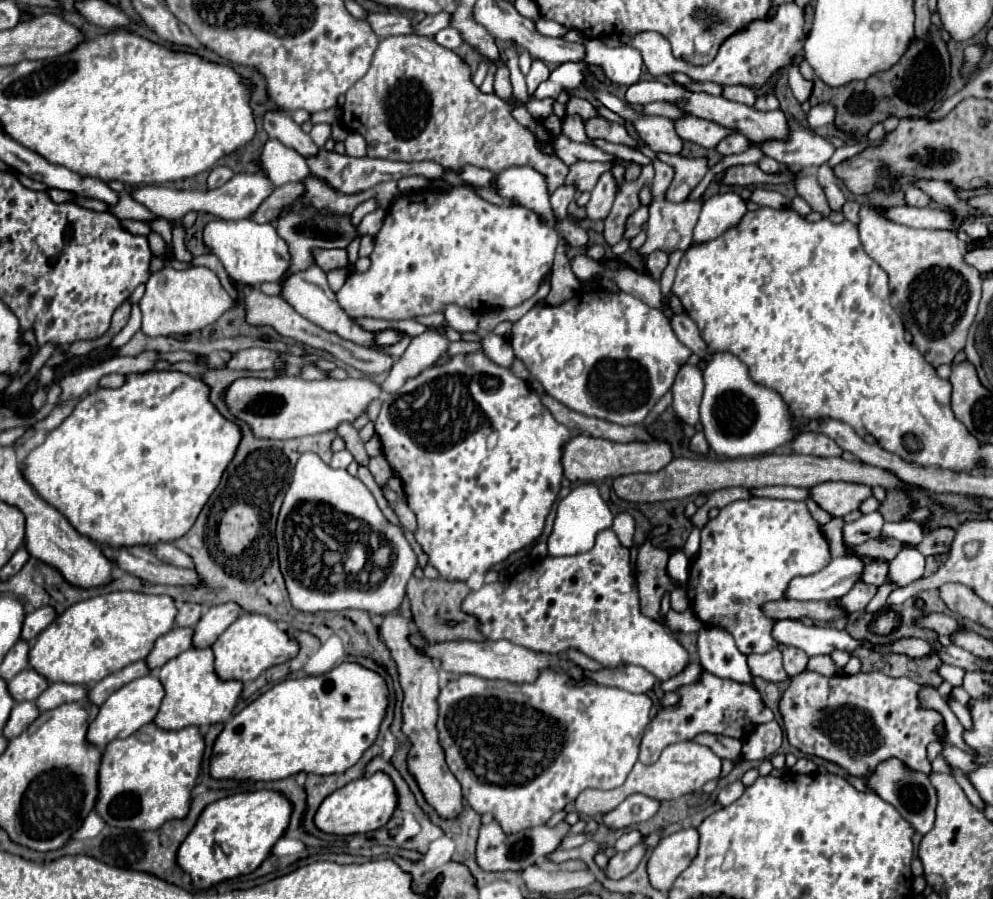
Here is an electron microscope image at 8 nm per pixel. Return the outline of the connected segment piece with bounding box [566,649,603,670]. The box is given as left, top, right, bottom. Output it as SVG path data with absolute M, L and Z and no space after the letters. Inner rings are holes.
M569 649L566 653L567 657L574 663L587 670L601 670L603 667L595 660L587 657L576 649Z

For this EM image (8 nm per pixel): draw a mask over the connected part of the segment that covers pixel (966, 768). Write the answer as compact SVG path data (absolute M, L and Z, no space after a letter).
M952 744L948 746L944 746L944 750L942 750L942 754L944 754L944 758L954 766L954 768L960 768L962 772L972 772L972 770L976 770L976 760L970 756L970 754L966 754L966 752L962 752L962 750L958 750L958 748L954 748Z

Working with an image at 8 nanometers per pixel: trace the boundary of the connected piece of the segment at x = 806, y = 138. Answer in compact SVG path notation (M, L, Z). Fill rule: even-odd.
M788 118L788 122L792 122L792 138L788 138L788 142L756 144L756 146L760 146L764 156L776 158L776 162L780 162L788 168L796 168L796 170L816 168L830 160L830 156L834 154L836 148L826 138L812 134L812 130L804 128L794 118Z

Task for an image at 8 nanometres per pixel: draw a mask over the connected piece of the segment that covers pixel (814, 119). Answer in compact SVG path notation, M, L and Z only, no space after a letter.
M832 104L814 106L808 112L808 124L810 124L810 128L820 128L820 126L832 124L832 120L834 120L834 108L832 108Z

